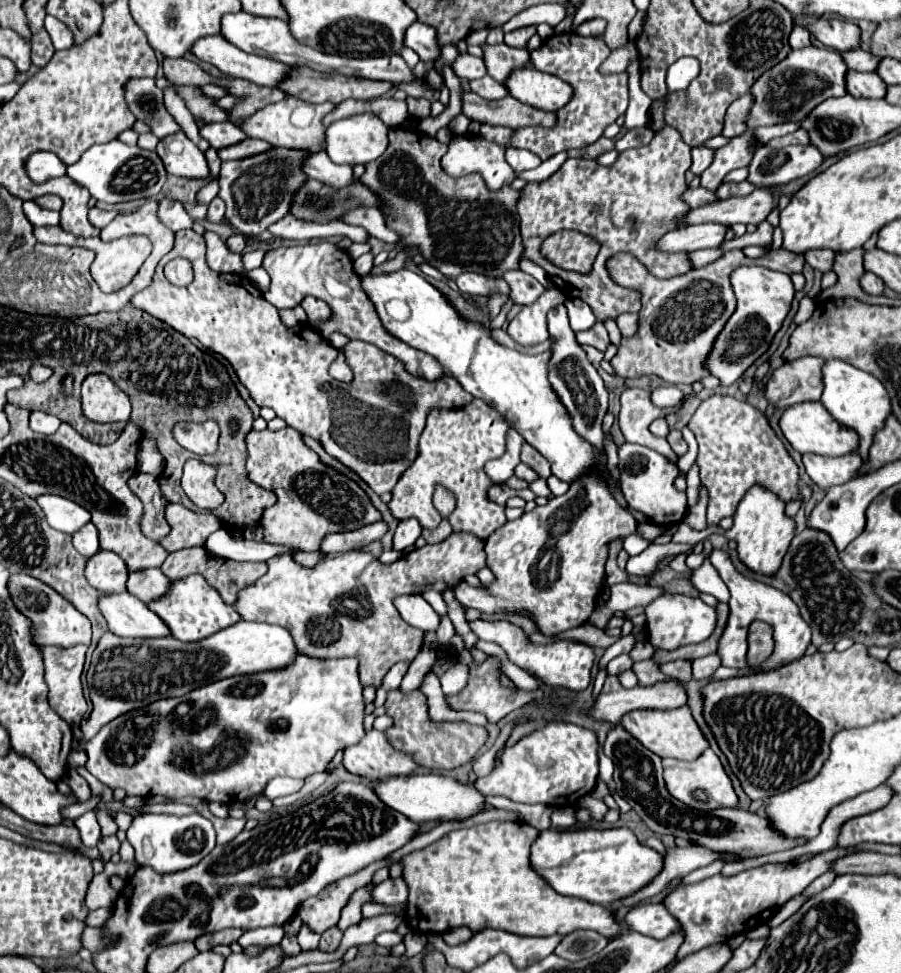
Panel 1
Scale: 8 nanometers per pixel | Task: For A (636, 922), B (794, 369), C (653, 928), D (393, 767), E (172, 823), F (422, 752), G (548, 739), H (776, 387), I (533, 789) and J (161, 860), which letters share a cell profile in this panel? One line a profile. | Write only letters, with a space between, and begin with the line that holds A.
A C
B H
D
E J
F
G I

